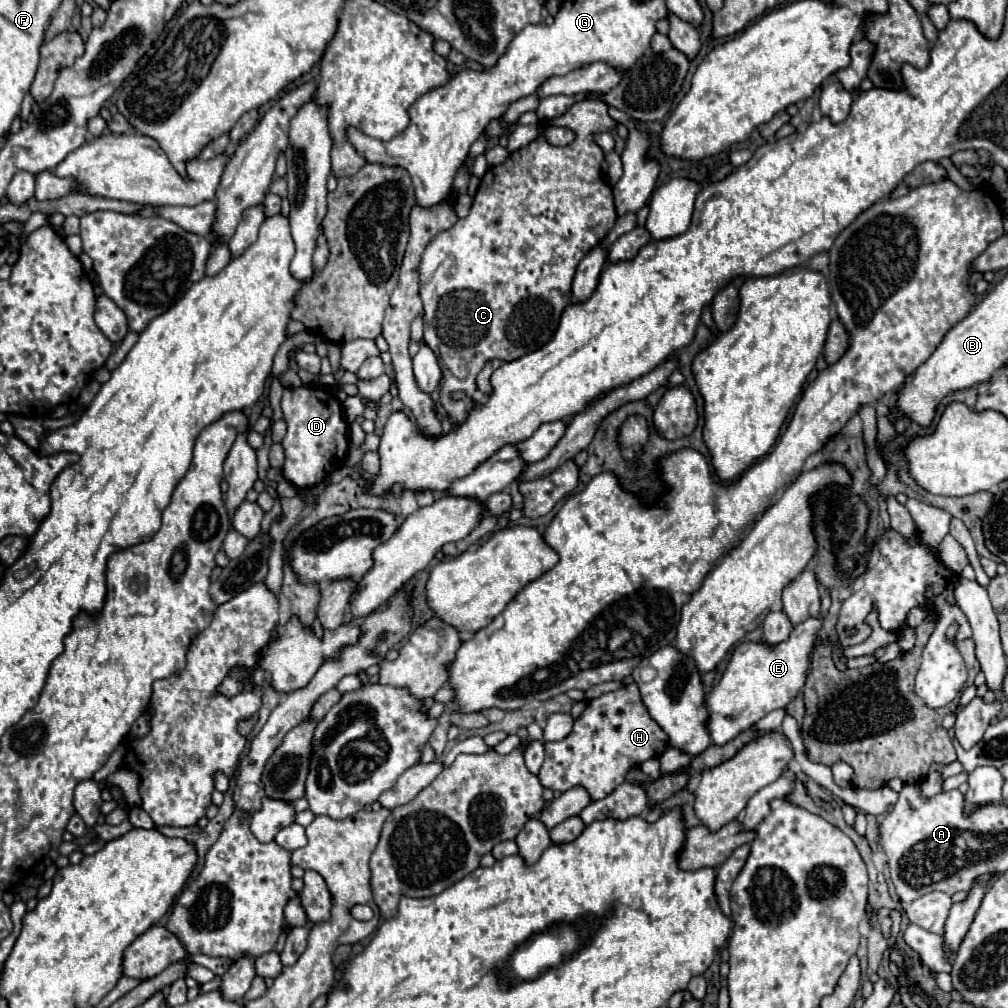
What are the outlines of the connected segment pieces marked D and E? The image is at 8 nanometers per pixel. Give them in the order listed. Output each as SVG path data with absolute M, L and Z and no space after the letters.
M288 387L282 395L282 413L288 425L286 437L282 439L286 453L286 463L282 467L284 477L296 487L310 489L344 465L348 451L348 423L344 421L342 405L334 395L320 393L318 389Z
M808 619L804 623L800 623L798 627L792 629L790 639L780 643L780 645L766 645L766 643L740 643L734 653L732 659L720 679L720 683L716 687L712 687L710 693L706 693L704 697L704 705L708 709L708 733L710 739L716 745L724 745L728 741L732 741L740 731L752 727L754 723L758 723L764 715L768 715L774 709L784 709L804 687L806 683L806 671L810 665L810 653L814 647L814 639L816 639L816 631L822 627L822 619Z

